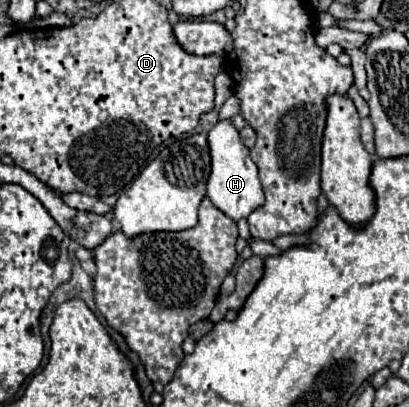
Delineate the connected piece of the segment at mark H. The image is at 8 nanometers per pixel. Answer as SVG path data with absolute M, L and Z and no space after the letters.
M218 121L208 133L210 155L212 155L212 173L208 179L208 199L230 219L240 221L252 211L264 205L262 185L258 181L258 167L250 159L250 151L242 145L240 133L230 125L230 121Z

